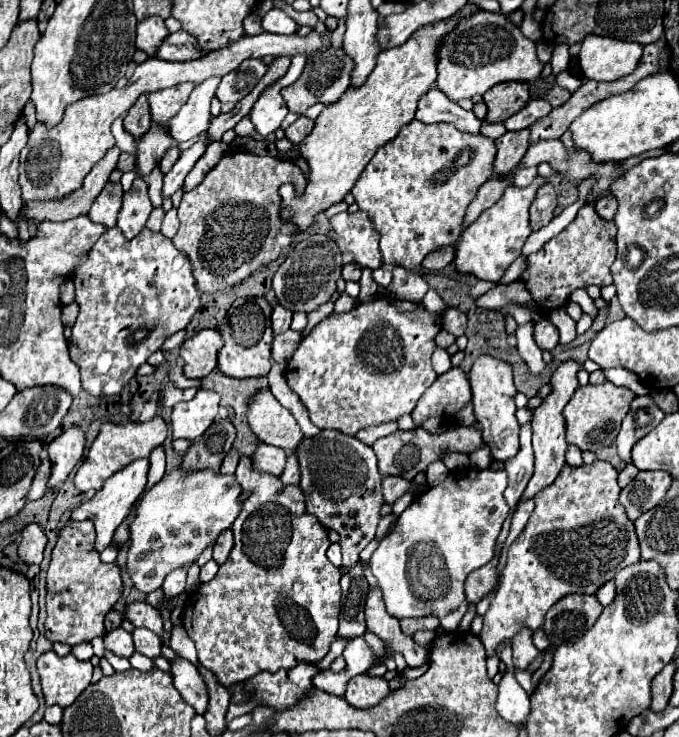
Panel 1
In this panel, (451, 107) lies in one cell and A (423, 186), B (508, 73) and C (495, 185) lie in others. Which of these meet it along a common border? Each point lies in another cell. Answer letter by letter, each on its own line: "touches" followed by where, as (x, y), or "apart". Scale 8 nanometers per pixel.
A: touches (448, 124)
B: touches (445, 94)
C: apart

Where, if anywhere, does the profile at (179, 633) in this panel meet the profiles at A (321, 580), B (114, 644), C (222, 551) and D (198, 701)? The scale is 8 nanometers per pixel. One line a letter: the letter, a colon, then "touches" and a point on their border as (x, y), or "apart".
A: touches (193, 643)
B: apart
C: apart
D: touches (187, 659)

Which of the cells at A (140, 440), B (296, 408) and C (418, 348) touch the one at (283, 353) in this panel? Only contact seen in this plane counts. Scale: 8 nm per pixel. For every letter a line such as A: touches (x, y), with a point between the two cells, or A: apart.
A: apart
B: touches (279, 363)
C: touches (294, 351)

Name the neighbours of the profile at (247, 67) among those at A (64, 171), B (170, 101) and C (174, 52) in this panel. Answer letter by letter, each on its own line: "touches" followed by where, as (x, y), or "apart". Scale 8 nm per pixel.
A: touches (240, 63)
B: apart
C: apart

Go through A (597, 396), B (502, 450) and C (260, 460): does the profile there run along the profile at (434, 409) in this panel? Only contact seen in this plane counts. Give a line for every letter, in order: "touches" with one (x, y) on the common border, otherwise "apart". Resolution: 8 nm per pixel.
A: apart
B: touches (470, 387)
C: apart

